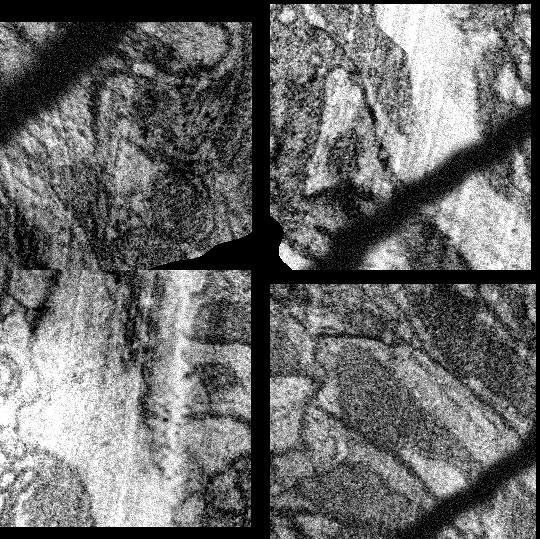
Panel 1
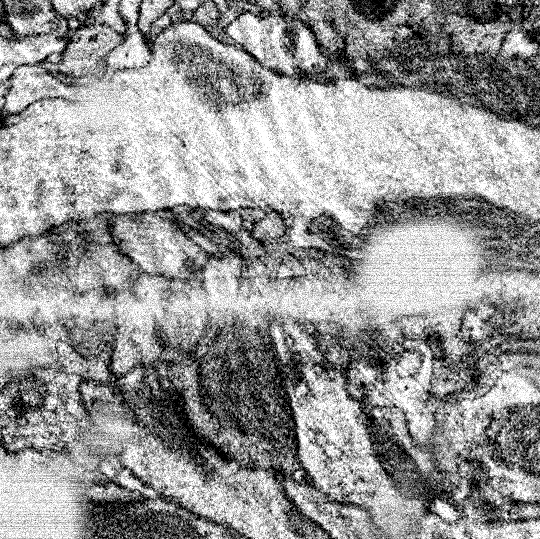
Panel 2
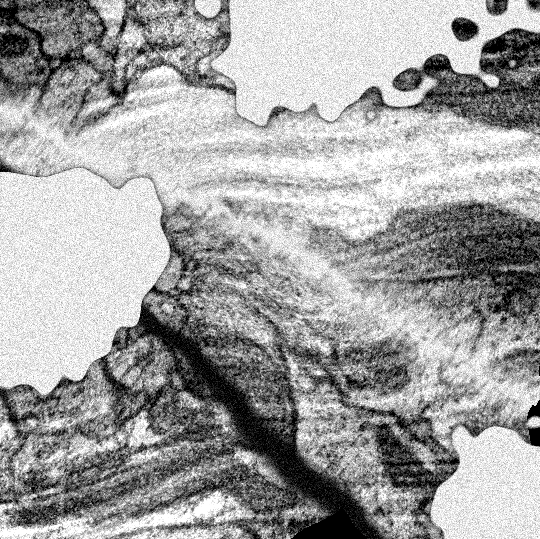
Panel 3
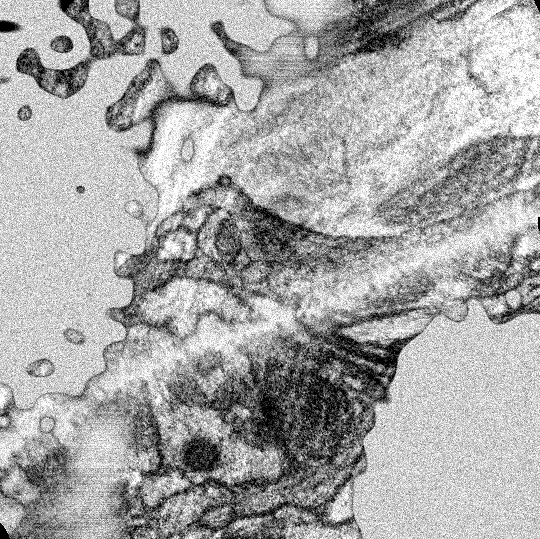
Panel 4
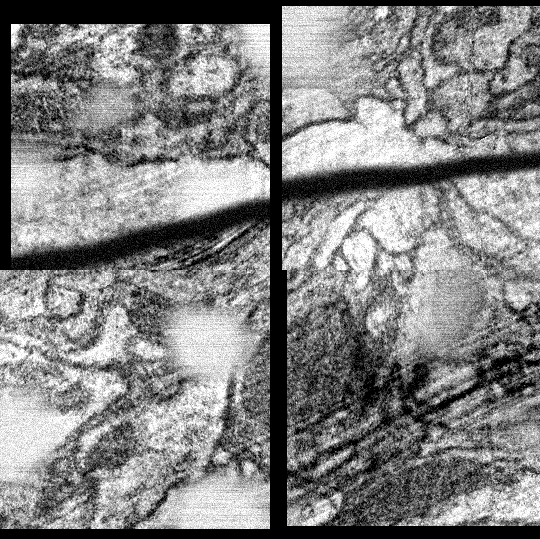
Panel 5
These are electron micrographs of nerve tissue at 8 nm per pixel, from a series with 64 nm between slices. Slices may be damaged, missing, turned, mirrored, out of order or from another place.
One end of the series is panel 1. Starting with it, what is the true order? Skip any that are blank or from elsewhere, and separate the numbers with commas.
1, 2, 3, 5, 4

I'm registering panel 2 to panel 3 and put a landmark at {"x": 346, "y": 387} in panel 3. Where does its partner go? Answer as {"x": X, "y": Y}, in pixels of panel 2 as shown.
{"x": 334, "y": 378}

